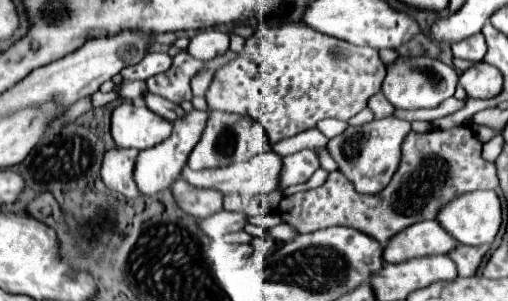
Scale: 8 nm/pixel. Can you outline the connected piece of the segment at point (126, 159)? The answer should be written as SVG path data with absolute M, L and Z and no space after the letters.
M114 148L114 150L108 150L104 154L104 162L102 162L104 184L110 190L114 190L126 198L138 196L138 188L136 188L134 178L132 178L136 154L138 154L138 150L134 150L134 148L128 148L128 150Z

